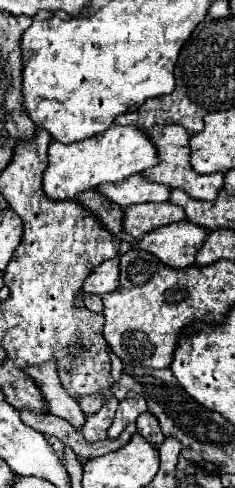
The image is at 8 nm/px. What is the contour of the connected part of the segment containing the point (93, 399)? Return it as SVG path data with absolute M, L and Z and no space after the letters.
M87 395L87 397L81 397L81 399L79 399L79 405L81 405L81 411L83 411L83 413L95 413L95 411L101 409L103 397L101 397L101 395Z

